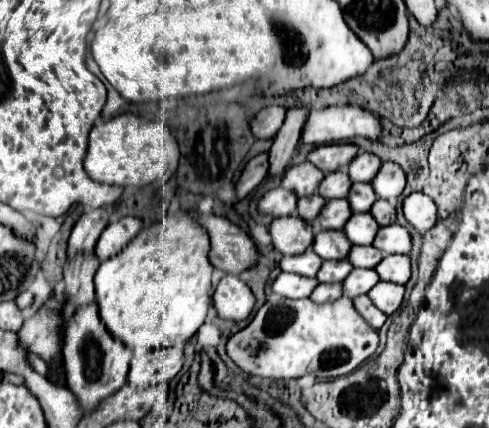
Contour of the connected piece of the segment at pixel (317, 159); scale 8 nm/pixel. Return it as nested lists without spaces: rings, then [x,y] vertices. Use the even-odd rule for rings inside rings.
[[[322,144],[308,154],[308,162],[320,168],[324,174],[334,172],[338,168],[346,168],[348,162],[358,154],[358,146],[354,144]]]

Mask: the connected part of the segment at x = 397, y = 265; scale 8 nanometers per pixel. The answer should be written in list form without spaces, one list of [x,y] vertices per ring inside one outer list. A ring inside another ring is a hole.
[[[400,254],[386,256],[374,270],[378,272],[380,280],[406,284],[410,278],[410,260],[408,256],[400,256]]]

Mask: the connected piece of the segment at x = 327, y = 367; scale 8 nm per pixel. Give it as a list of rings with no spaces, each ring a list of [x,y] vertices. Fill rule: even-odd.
[[[282,298],[276,306],[264,304],[252,318],[252,322],[232,334],[226,344],[228,356],[234,360],[234,364],[246,372],[248,376],[260,376],[260,378],[274,378],[274,380],[292,380],[306,374],[312,374],[316,378],[338,378],[352,370],[356,370],[364,360],[368,360],[378,348],[378,332],[372,330],[360,314],[356,314],[352,302],[346,298],[338,298],[330,304],[312,304],[312,300],[286,300]]]

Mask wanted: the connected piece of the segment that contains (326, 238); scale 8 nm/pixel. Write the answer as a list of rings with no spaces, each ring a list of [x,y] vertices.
[[[320,230],[314,236],[312,248],[322,260],[346,260],[352,244],[348,242],[348,238],[344,238],[342,230]]]

